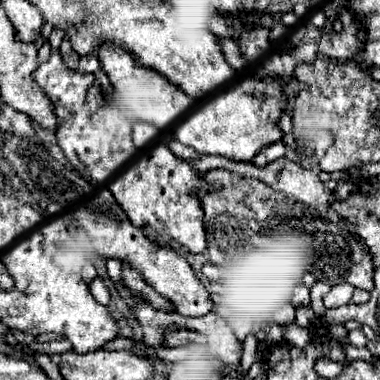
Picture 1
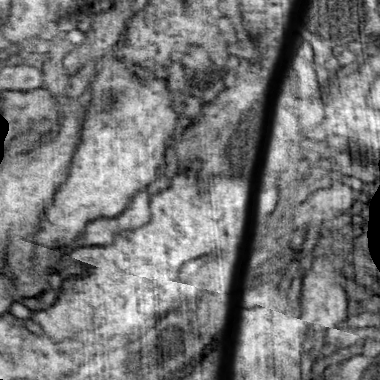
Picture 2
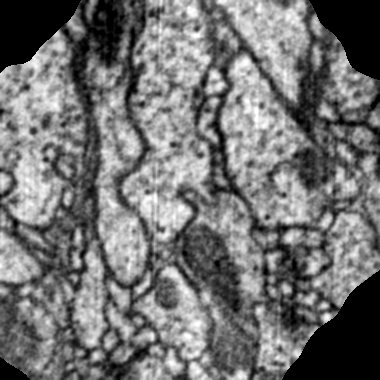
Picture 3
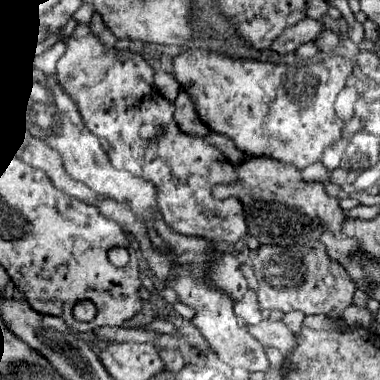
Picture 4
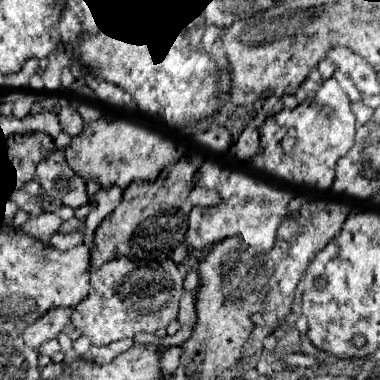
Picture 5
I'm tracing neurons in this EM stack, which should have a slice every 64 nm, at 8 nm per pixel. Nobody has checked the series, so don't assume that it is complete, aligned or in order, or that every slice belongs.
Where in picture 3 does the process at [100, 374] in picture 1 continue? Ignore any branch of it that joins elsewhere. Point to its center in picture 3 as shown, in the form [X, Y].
[5, 261]

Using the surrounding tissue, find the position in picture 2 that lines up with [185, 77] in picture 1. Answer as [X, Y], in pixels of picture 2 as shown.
[49, 181]

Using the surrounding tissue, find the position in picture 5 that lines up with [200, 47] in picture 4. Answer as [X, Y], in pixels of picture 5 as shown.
[208, 117]

